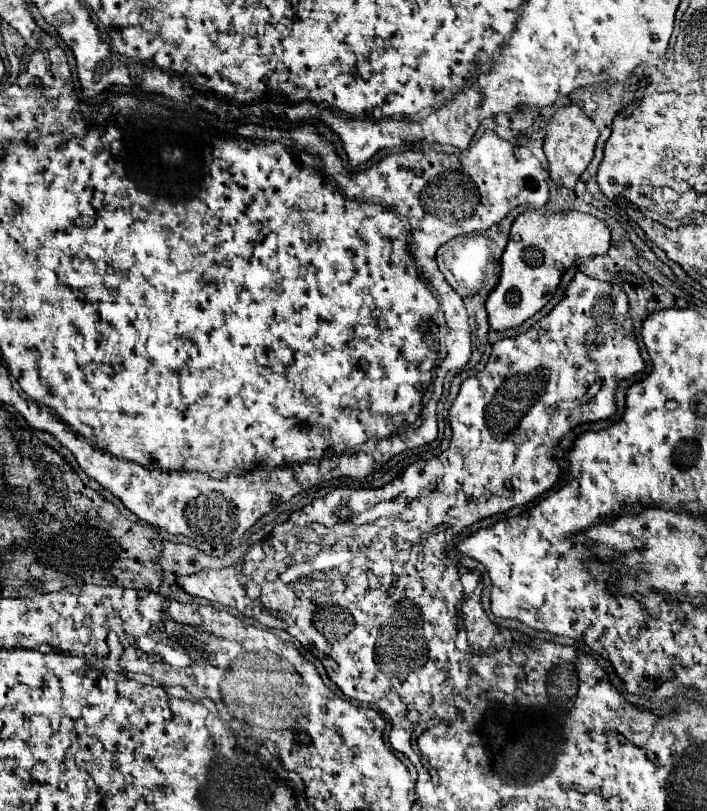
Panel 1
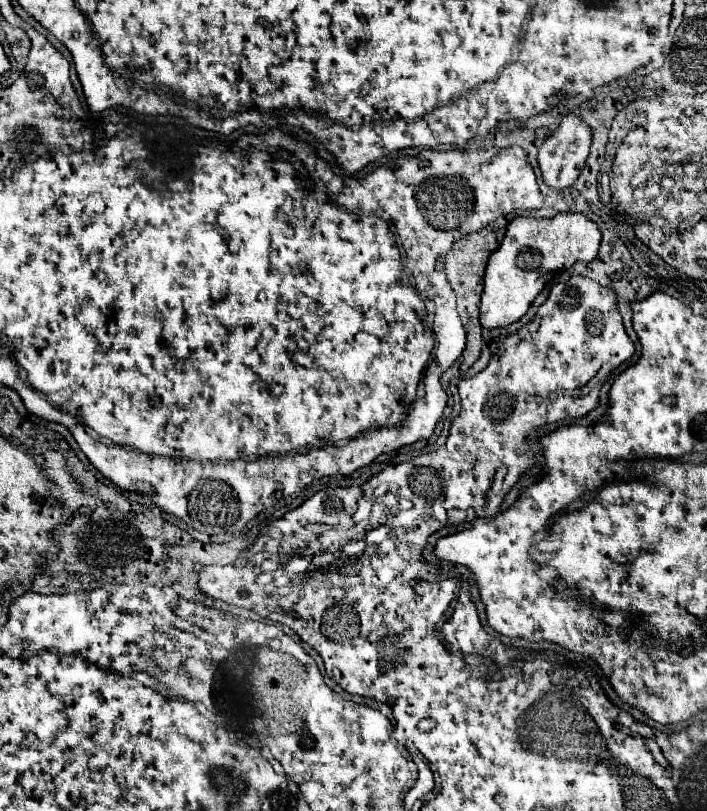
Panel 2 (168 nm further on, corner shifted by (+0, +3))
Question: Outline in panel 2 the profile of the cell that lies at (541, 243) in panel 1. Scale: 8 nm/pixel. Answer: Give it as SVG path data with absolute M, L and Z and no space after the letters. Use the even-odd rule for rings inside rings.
M557 213L551 219L515 217L501 241L499 249L489 257L483 295L481 325L497 329L519 321L535 297L545 287L545 273L569 269L577 261L591 261L599 253L601 231L595 221L583 213Z

